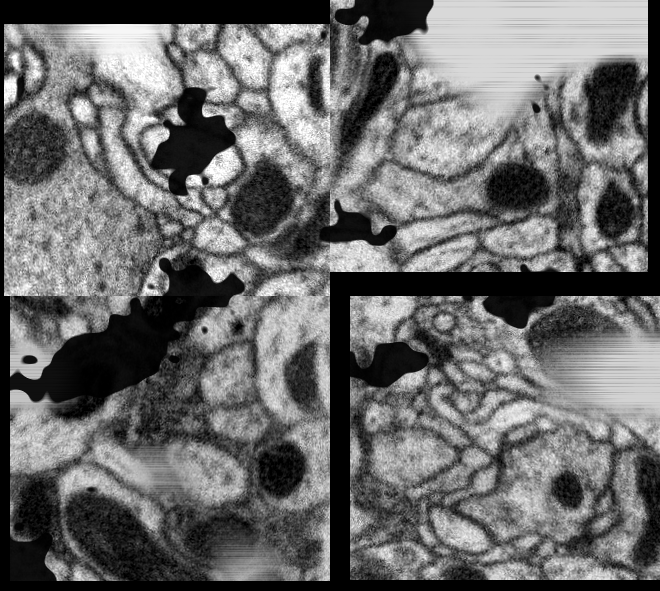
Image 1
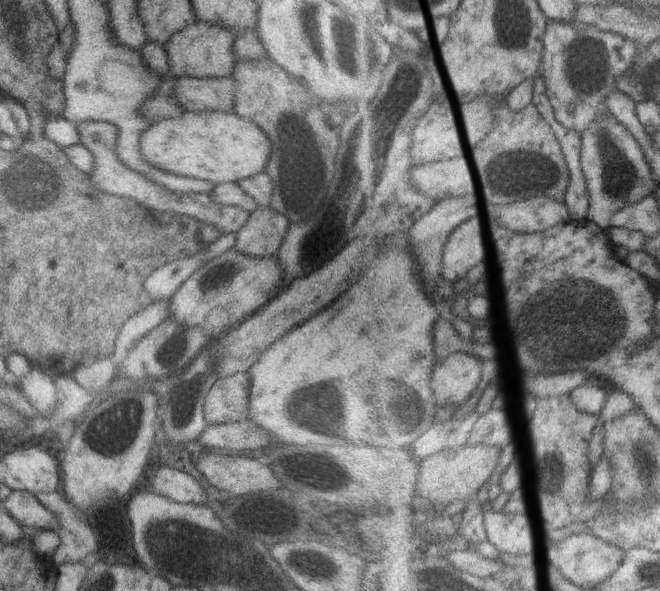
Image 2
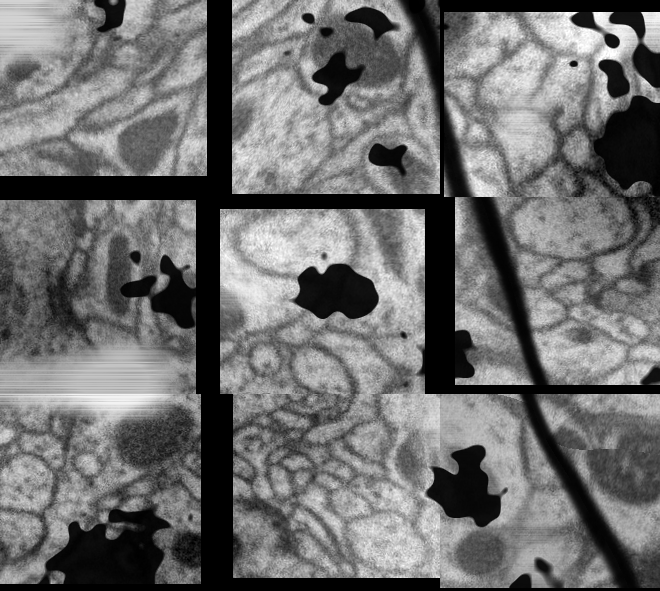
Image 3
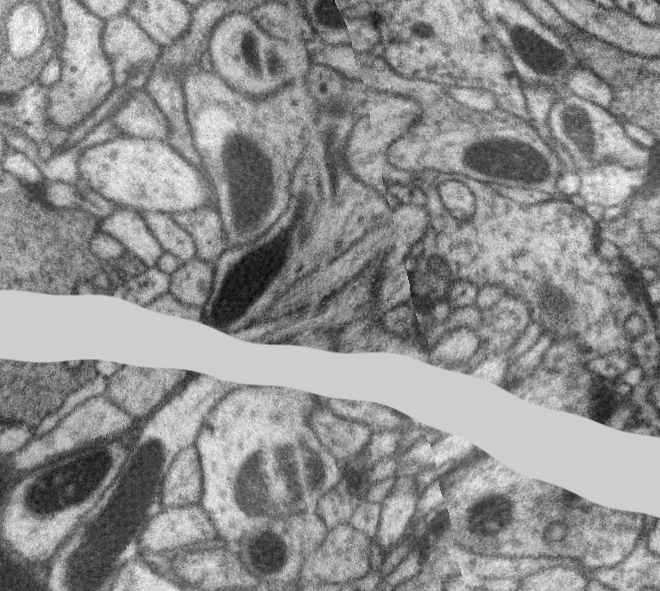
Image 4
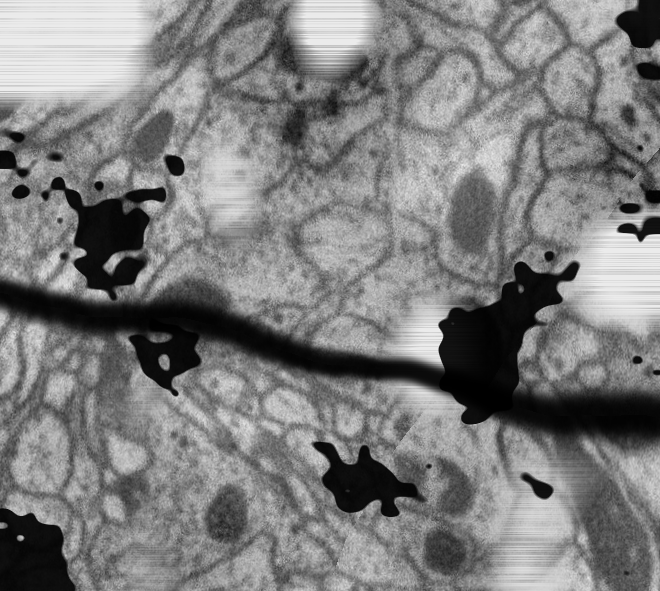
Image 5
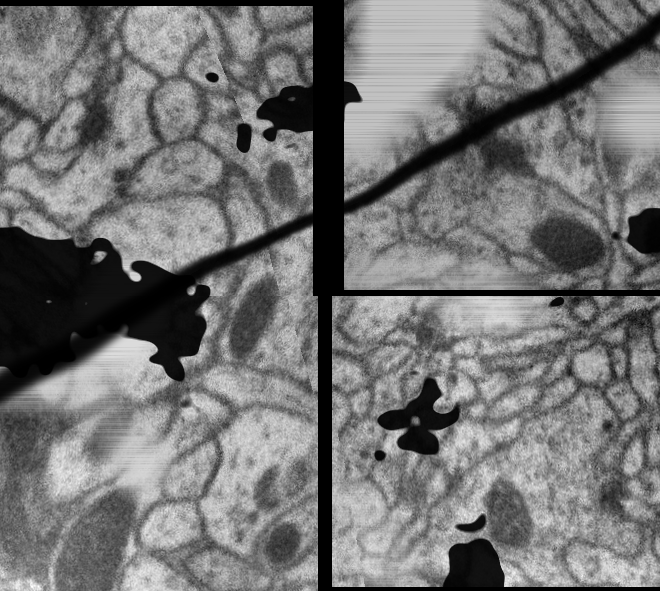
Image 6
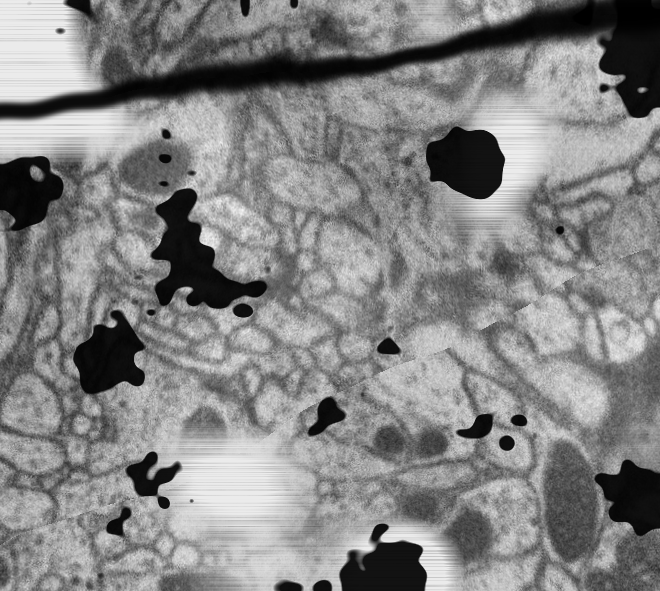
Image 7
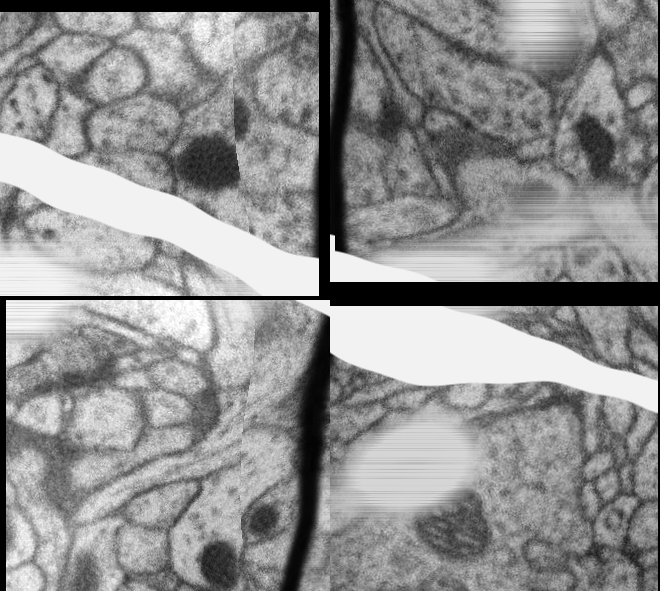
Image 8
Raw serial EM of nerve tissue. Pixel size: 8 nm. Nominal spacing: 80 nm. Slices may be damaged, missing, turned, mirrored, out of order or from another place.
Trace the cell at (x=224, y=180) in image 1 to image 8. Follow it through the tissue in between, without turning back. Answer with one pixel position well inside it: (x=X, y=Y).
(x=107, y=236)

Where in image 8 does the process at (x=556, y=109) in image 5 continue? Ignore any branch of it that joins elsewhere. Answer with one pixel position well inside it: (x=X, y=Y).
(x=116, y=76)

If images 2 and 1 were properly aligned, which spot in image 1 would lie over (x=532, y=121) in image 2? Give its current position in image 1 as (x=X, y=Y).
(x=537, y=126)

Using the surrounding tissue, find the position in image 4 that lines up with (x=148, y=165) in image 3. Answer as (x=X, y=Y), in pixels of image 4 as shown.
(x=548, y=80)

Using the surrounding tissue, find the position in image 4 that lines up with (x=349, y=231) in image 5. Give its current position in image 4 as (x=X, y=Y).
(x=359, y=144)

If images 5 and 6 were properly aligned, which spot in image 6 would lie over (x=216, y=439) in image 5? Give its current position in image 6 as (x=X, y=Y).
(x=516, y=438)

